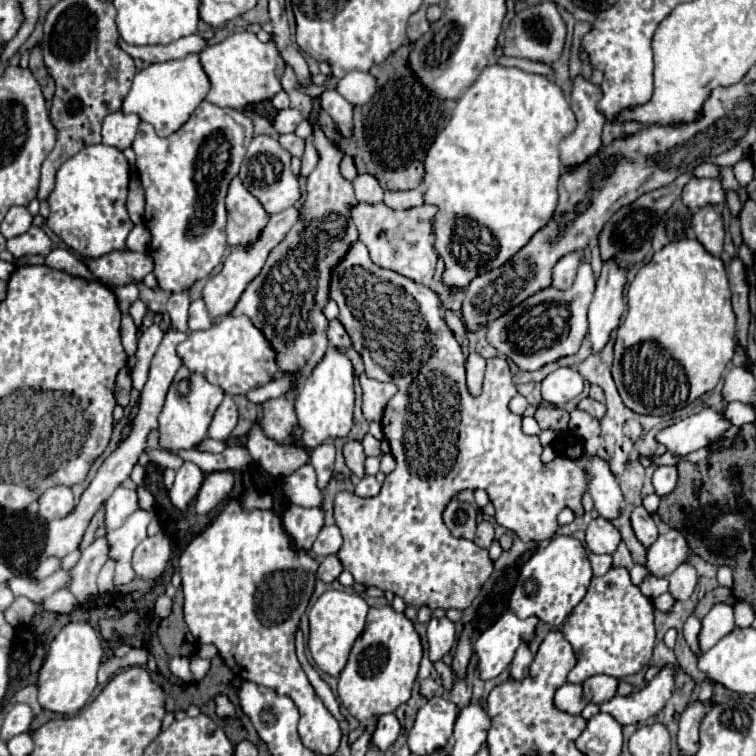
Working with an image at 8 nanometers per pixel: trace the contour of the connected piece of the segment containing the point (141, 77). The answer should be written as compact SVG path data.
M190 53L184 59L152 63L150 67L136 73L132 81L132 89L124 97L120 111L138 115L142 121L150 123L160 137L168 137L188 121L190 113L204 101L208 91L210 91L210 81L200 63L200 55Z

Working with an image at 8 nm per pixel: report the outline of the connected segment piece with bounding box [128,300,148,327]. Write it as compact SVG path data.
M137 300L131 304L128 309L128 313L130 313L130 317L134 319L136 327L140 327L140 325L142 325L142 317L146 315L147 310L147 306L141 300Z

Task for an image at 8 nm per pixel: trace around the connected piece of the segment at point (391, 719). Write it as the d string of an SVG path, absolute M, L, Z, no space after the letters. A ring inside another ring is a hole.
M394 713L380 715L378 717L378 729L372 735L372 741L378 745L378 749L386 751L396 741L398 735L400 735L400 723L398 723L396 715Z

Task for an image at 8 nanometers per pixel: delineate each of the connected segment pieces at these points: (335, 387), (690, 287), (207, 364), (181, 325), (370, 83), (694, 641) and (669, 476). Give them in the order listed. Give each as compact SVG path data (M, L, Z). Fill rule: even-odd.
M334 345L328 347L324 359L316 365L312 375L306 379L298 399L296 415L298 425L304 429L304 449L314 449L324 441L346 437L352 429L352 409L354 409L354 369L344 351Z
M696 239L668 243L638 271L628 289L628 315L618 327L612 365L612 377L624 405L642 415L670 415L712 391L734 355L734 333L736 315L730 305L724 263L710 255Z
M224 317L206 331L192 331L176 349L182 365L192 373L200 373L208 383L218 385L228 395L244 395L254 387L262 387L280 377L274 363L274 351L264 333L252 325L248 317Z
M188 291L182 293L174 293L166 305L166 311L170 315L170 325L168 331L182 331L188 333L188 305L190 305L190 297Z
M352 71L338 79L336 91L346 97L352 105L364 105L376 91L376 81L370 75L362 75L360 71Z
M690 615L686 625L684 625L684 637L686 637L686 643L690 645L690 649L696 657L702 655L702 651L698 647L698 633L700 633L700 619L696 615Z
M672 466L656 467L656 473L654 473L654 477L652 477L654 489L656 489L656 493L658 493L660 497L668 495L668 493L674 489L674 485L677 484L677 480L677 469Z

